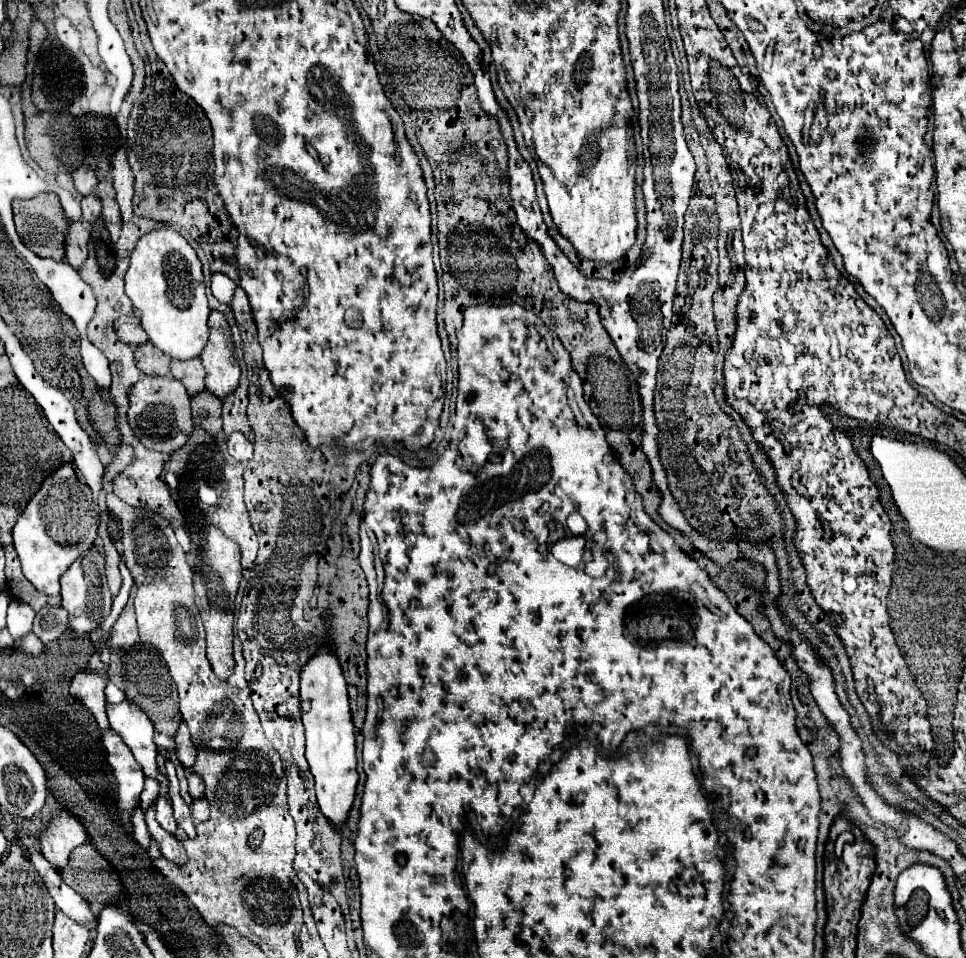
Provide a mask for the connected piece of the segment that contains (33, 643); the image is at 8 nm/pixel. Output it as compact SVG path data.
M29 633L27 637L22 638L19 650L29 651L29 653L41 653L43 651L43 643L33 633Z

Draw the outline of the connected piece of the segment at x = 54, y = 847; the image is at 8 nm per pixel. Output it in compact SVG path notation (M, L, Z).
M53 813L49 827L41 833L41 853L43 857L57 869L63 871L67 861L69 861L69 853L83 845L87 841L87 833L81 825L81 821L67 813Z

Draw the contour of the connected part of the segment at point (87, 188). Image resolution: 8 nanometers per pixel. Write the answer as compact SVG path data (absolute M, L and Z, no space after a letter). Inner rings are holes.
M79 167L75 173L73 173L73 179L75 179L75 187L81 195L91 195L95 193L95 185L99 185L99 179L95 175L93 169L89 167Z

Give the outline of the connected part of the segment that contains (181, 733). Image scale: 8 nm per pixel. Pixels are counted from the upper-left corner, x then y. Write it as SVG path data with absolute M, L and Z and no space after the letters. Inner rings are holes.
M185 723L179 725L179 731L177 731L177 735L173 739L177 743L177 759L181 761L181 765L185 765L189 769L195 763L197 751L195 751L195 745L191 741L191 735L189 735L189 729L187 729Z

